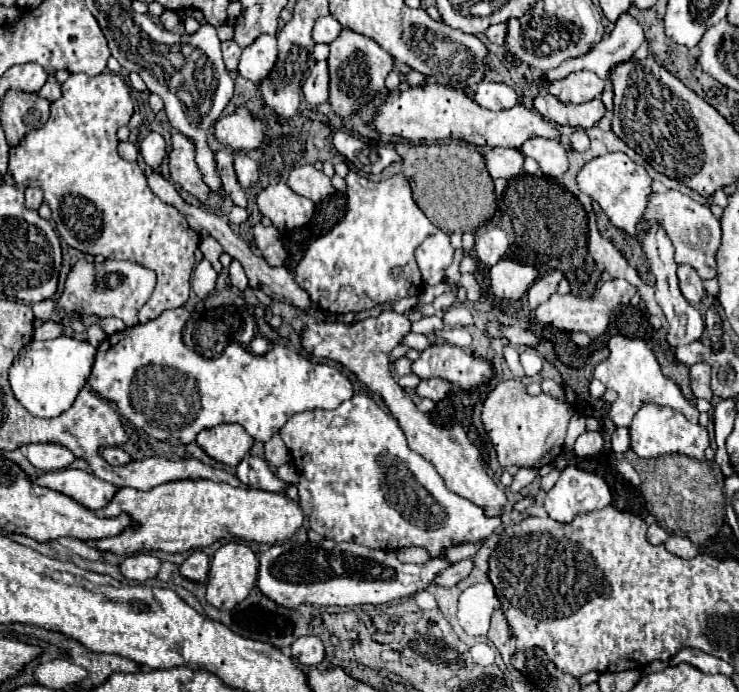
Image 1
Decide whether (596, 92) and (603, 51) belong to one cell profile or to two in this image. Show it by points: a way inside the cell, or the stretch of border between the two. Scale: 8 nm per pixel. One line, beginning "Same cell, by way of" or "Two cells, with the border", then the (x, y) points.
Two cells, with the border (544, 92), (550, 82), (562, 81), (570, 74), (582, 70), (594, 72), (600, 78), (608, 80)

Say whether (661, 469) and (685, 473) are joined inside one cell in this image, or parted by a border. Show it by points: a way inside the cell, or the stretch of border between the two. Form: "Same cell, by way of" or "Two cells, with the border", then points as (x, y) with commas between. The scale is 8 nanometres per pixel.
Same cell, by way of (673, 471)

